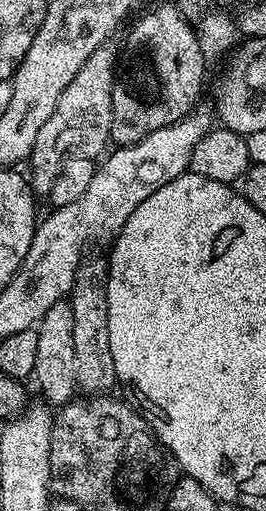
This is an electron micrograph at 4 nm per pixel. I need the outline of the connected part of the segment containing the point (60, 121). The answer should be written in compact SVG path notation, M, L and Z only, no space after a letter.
M112 46L99 48L94 50L94 54L90 54L90 58L86 58L82 70L74 74L70 86L62 90L62 98L58 98L54 114L50 114L50 119L43 124L42 130L38 130L38 139L34 141L34 150L30 157L30 183L37 197L47 197L51 193L60 169L71 156L96 158L109 147L112 83L116 81L117 68L117 49L115 52Z

